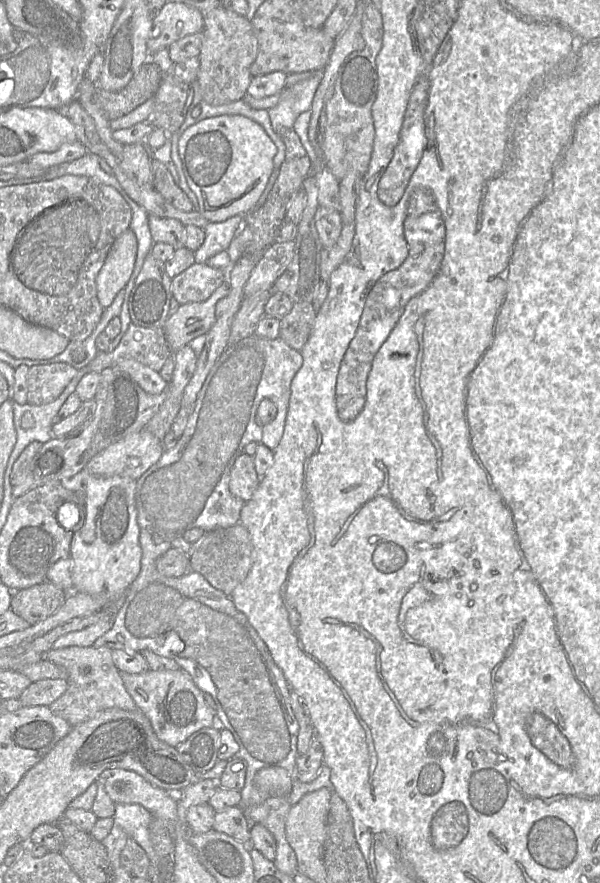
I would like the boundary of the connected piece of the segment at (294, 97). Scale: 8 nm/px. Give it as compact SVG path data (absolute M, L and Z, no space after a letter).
M324 70L313 71L309 78L282 90L277 105L268 110L272 126L279 136L282 137L285 132L293 128L301 113L311 110L323 76Z

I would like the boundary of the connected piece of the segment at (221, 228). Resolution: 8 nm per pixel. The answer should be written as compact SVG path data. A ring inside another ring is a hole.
M236 215L223 222L209 222L204 228L205 240L194 252L195 262L206 263L221 251L226 251L240 228L245 215Z

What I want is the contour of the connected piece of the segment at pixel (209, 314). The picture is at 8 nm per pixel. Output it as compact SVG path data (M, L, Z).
M224 280L207 300L180 304L177 311L169 315L163 331L172 353L211 329L215 322L216 304L229 294L230 289L230 283Z

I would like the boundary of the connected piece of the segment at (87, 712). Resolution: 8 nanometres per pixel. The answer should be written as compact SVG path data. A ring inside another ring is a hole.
M70 646L50 649L44 659L63 667L67 672L66 691L48 707L52 714L64 719L72 727L105 709L119 708L126 711L137 709L135 702L124 687L121 672L114 665L112 651L109 648Z

